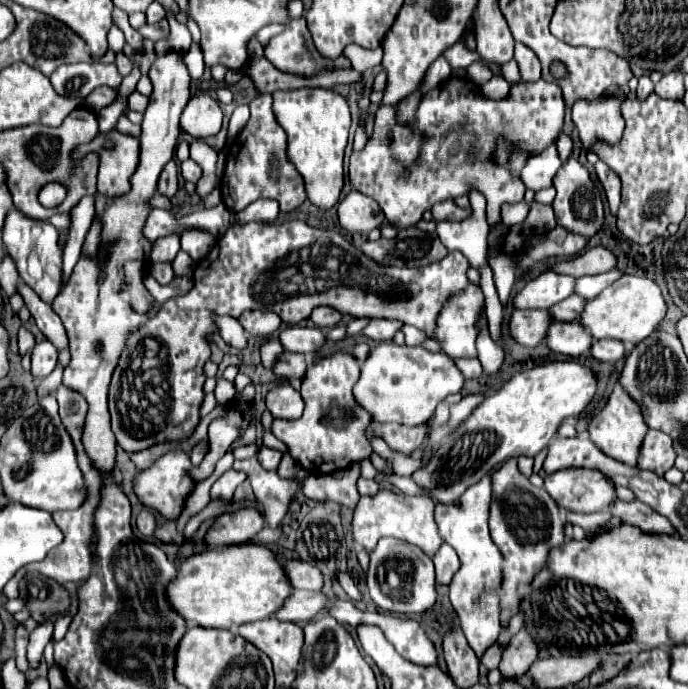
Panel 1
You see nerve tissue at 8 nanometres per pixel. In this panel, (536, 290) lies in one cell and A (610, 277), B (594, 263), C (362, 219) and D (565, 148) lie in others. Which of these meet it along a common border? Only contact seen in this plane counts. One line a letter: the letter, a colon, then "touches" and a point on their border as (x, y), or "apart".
A: touches (575, 285)
B: touches (563, 273)
C: apart
D: apart

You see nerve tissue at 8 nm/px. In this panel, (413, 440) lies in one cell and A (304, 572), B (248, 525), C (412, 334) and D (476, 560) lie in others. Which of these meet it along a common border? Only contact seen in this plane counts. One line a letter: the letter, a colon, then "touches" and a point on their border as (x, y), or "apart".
A: apart
B: apart
C: apart
D: apart

